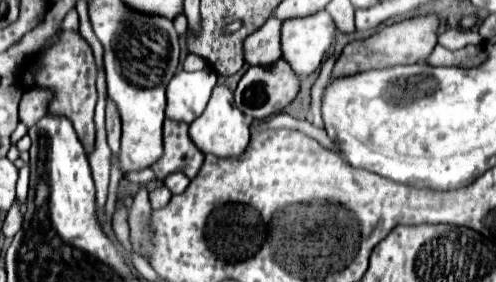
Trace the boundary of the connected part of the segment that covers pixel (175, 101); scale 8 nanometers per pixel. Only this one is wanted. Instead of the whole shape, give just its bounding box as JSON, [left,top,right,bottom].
[165,68,217,124]

